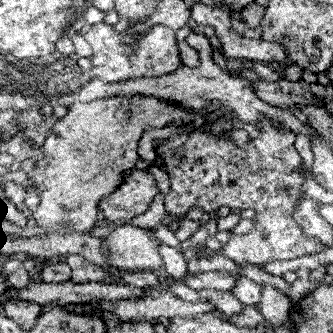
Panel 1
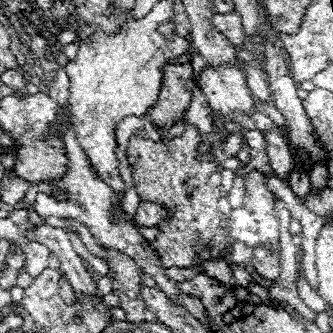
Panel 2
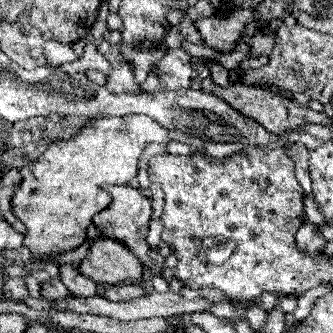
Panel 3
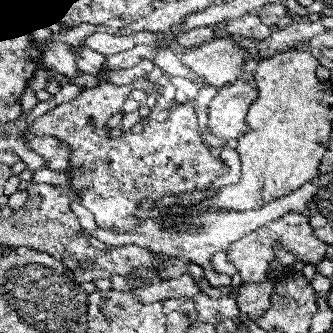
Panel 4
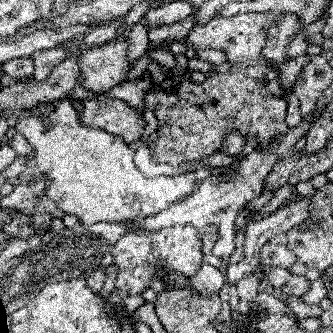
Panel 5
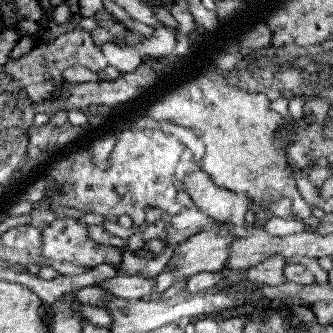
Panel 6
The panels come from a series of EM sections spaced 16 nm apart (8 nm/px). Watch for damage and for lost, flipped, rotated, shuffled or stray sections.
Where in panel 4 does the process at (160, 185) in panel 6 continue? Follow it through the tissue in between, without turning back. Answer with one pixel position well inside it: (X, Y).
(111, 176)

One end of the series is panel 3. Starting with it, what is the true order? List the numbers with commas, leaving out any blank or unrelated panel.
3, 4, 1, 5, 2, 6

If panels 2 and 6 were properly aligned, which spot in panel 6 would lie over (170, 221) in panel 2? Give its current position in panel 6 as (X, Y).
(91, 161)

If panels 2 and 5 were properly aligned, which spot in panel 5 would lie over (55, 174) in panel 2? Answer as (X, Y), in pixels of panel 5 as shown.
(193, 237)

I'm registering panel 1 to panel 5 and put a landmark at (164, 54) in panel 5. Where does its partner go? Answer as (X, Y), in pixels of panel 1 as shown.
(198, 243)

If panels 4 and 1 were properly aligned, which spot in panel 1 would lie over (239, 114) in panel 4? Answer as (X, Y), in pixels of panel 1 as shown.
(123, 190)

